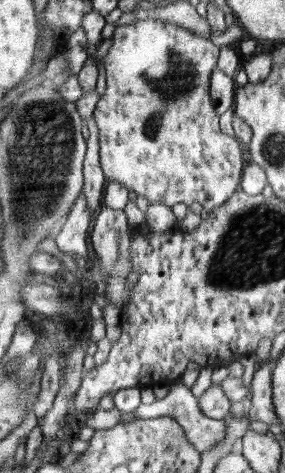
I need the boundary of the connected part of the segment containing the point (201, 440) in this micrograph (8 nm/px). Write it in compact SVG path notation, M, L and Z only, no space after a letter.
M183 381L170 385L170 391L167 395L164 398L156 399L152 405L139 405L133 411L133 414L137 419L153 419L161 416L172 417L184 430L188 442L199 450L200 454L213 451L223 440L227 440L227 424L225 420L215 421L205 416L199 408L198 398Z

